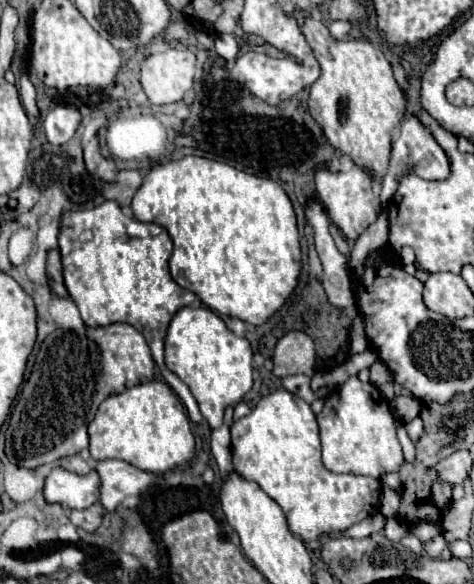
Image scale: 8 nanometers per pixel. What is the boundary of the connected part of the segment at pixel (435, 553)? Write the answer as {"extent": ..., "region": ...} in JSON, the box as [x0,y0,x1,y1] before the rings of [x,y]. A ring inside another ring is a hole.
{"extent":[423,534,447,558],"region":[[[439,534],[439,536],[435,536],[433,540],[429,540],[429,542],[425,542],[423,544],[423,550],[425,550],[425,554],[427,556],[431,556],[431,558],[439,558],[441,556],[441,552],[447,548],[447,544],[445,544],[445,538]]]}

